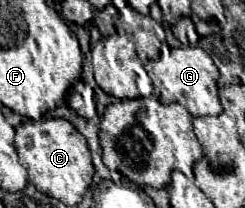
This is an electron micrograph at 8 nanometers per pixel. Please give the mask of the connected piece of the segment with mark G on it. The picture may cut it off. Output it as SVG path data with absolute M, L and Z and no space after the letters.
M167 43L161 47L161 56L145 65L153 83L153 93L163 104L182 103L194 117L202 115L220 115L222 105L218 101L218 69L212 63L210 55L200 47L182 45L171 48Z

